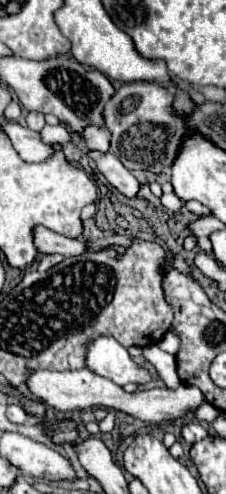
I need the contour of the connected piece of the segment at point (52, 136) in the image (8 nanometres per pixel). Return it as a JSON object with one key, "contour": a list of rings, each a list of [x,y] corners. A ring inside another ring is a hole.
{"contour":[[[64,124],[44,126],[40,134],[42,134],[42,142],[46,144],[68,144],[72,140],[72,134]]]}

